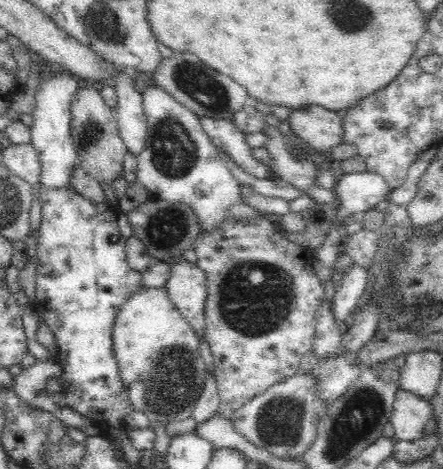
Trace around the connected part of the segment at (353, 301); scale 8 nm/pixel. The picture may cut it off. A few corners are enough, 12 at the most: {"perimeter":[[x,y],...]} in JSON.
{"perimeter":[[356,264],[343,274],[331,305],[334,320],[349,323],[368,285]]}

